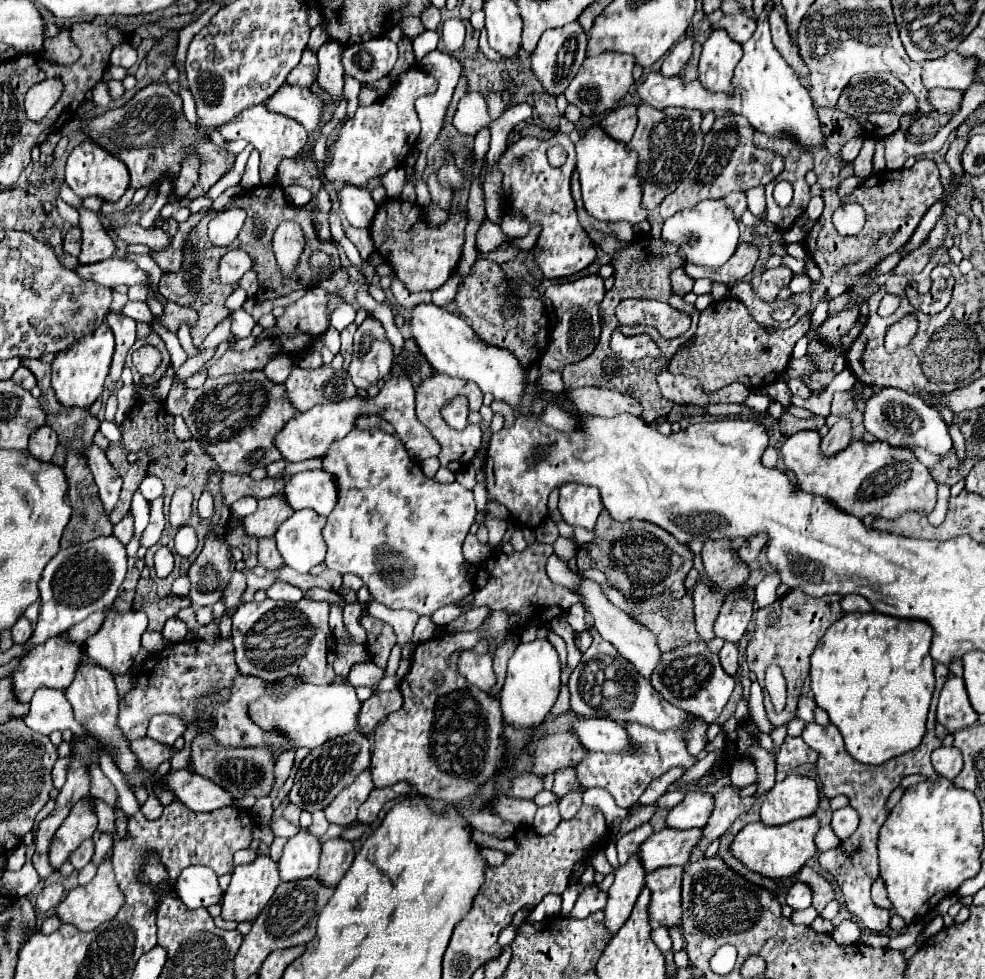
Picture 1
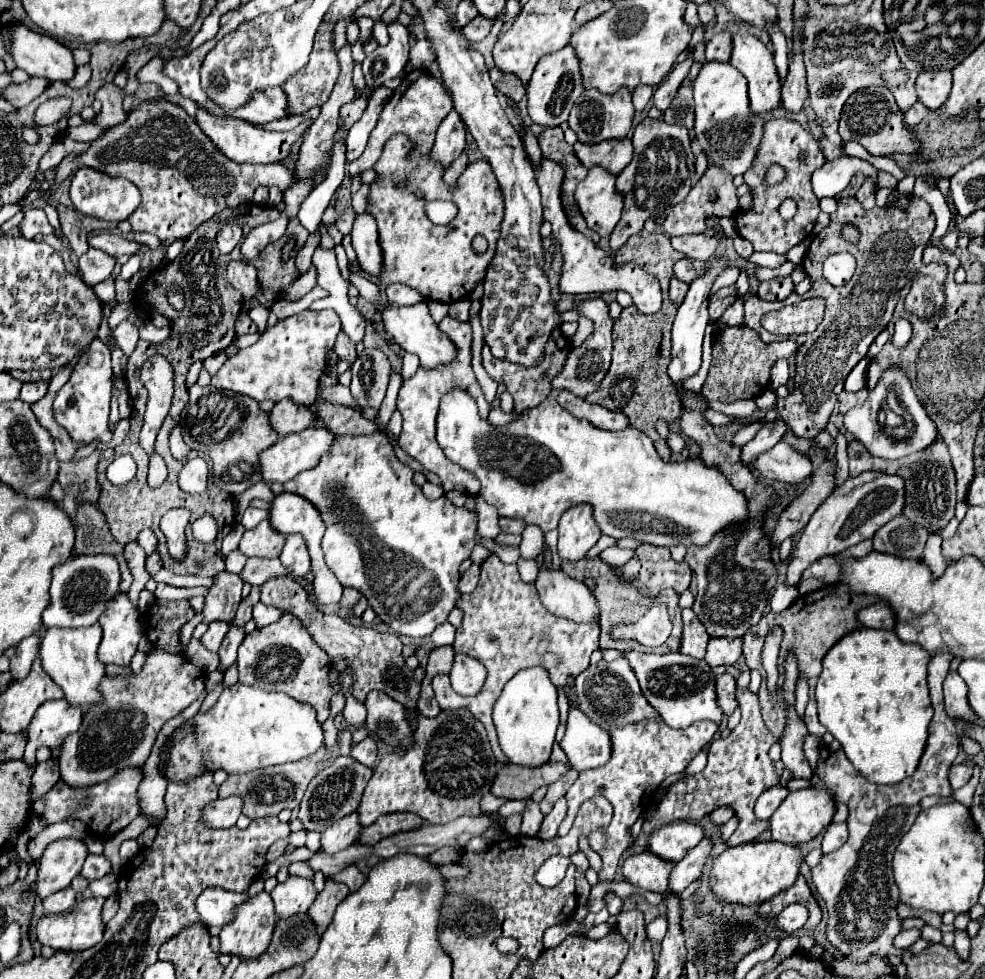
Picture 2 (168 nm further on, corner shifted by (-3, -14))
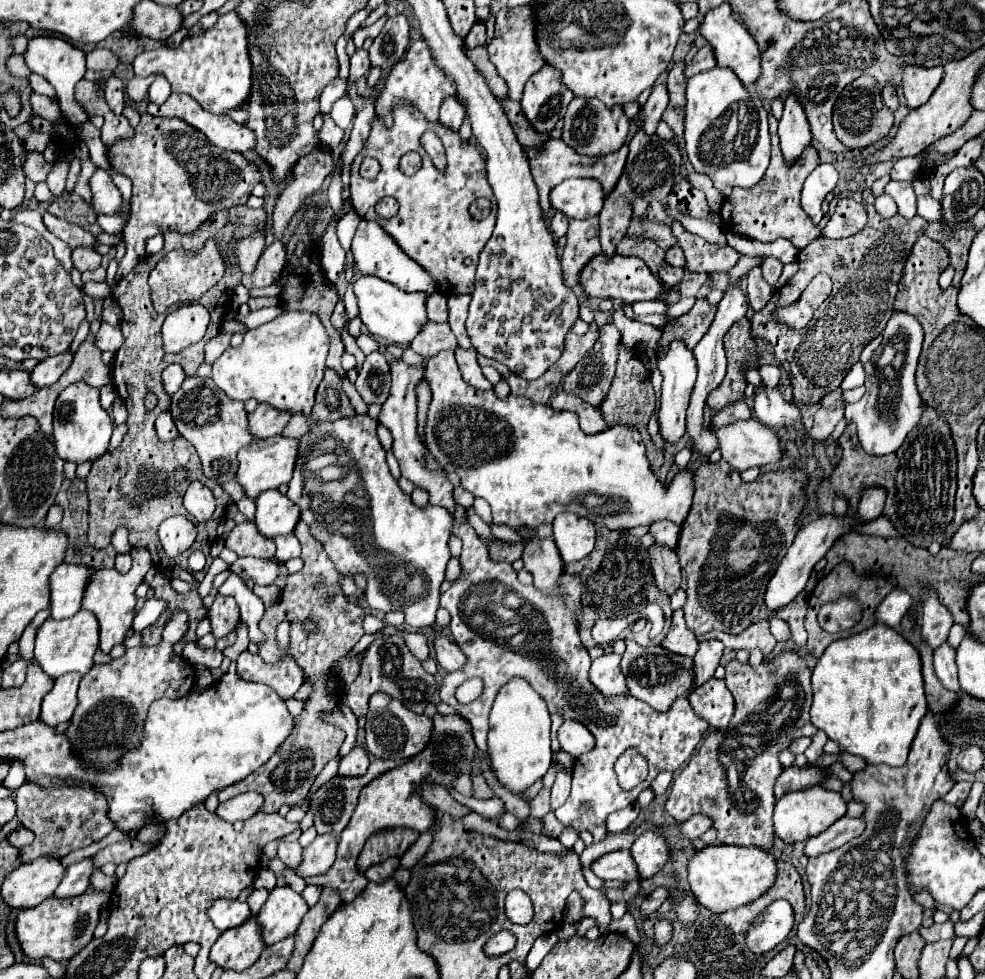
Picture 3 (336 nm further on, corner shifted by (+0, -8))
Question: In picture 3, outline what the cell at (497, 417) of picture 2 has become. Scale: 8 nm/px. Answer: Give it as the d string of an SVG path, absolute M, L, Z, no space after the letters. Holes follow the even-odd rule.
M457 348L455 350L455 360L459 364L459 370L463 374L463 380L467 380L471 386L481 388L481 390L491 390L493 384L483 376L479 364L477 364L477 352L473 352L473 348Z

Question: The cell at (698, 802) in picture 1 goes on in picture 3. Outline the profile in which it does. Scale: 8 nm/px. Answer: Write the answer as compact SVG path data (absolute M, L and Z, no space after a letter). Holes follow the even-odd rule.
M655 832L641 834L631 846L631 856L637 864L637 872L641 880L653 878L671 860L667 840Z

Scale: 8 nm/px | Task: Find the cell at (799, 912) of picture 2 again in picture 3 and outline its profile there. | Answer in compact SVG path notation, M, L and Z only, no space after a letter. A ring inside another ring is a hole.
M775 900L765 908L745 934L745 944L755 954L765 954L781 944L793 928L793 910L787 900Z

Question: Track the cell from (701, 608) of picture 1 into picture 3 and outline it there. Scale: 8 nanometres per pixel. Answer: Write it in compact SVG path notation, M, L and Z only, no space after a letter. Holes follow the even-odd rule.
M675 610L675 612L673 612L671 630L669 630L667 636L663 638L661 646L667 648L667 650L673 652L673 654L681 654L681 656L689 656L689 658L695 656L695 652L697 652L697 648L699 648L699 642L697 642L697 638L695 638L695 634L687 628L681 610Z

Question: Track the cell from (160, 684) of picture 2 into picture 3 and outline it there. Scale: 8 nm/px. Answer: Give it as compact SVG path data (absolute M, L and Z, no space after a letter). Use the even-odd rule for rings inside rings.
M179 610L165 622L163 638L157 646L129 648L121 658L109 664L95 664L81 680L79 704L75 708L71 726L67 730L69 740L89 764L111 770L117 768L121 752L133 748L143 736L143 724L147 708L157 698L183 698L193 690L195 670L189 662L173 652L173 646L187 632L189 616Z

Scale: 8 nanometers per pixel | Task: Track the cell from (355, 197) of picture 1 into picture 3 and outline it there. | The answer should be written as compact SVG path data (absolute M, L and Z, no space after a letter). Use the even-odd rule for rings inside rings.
M369 220L359 222L351 242L351 252L355 258L355 266L361 274L387 280L397 288L403 288L403 292L423 292L425 296L431 296L437 292L437 280L433 280L433 276L429 276L415 260L409 260L409 256L405 256L405 252L397 248L397 242L389 238L389 234L377 222L369 222Z

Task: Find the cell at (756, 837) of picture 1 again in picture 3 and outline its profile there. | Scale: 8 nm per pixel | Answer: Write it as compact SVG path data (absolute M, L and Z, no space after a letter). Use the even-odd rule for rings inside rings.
M705 846L697 854L693 854L687 872L689 872L689 886L697 902L715 914L721 914L763 896L775 882L777 864L775 858L761 848Z

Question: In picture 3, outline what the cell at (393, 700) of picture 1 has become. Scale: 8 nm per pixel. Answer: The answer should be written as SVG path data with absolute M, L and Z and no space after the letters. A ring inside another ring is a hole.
M353 748L339 762L339 776L363 776L369 768L369 758L363 748Z

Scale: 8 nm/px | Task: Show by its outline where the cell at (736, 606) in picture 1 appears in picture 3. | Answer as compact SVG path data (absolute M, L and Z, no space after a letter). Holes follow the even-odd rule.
M707 640L699 644L697 654L693 656L693 674L695 674L693 688L713 678L713 672L719 666L721 654L723 654L723 644L719 640Z

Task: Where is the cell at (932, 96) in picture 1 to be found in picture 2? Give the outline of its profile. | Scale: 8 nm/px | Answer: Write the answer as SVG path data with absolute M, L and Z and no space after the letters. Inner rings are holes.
M916 102L916 104L906 112L906 124L910 124L910 126L918 126L920 120L928 118L930 114L938 114L938 112L940 112L940 110L928 110L928 108L922 106L922 102Z

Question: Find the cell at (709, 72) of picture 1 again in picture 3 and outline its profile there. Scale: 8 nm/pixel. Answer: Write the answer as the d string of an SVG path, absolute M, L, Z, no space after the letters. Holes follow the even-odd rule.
M715 66L687 82L685 94L685 152L695 172L709 176L717 190L727 186L753 188L769 166L767 112L761 102L751 102L747 88L731 70Z

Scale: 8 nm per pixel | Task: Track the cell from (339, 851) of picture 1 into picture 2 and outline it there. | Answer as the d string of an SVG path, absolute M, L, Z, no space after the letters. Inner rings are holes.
M326 878L324 890L316 896L314 904L308 910L308 914L314 918L320 934L328 928L328 924L332 922L336 906L348 896L348 892L350 892L348 886L344 886L342 882L332 882L332 878Z

